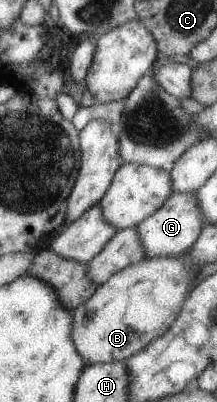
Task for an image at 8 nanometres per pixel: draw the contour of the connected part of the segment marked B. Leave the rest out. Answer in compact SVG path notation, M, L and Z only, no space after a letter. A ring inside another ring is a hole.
M187 254L180 257L144 257L142 261L128 265L99 284L94 295L72 312L72 341L84 365L126 361L154 339L164 335L180 315L184 301L190 297L189 289L199 270L194 271L192 265L188 265Z

